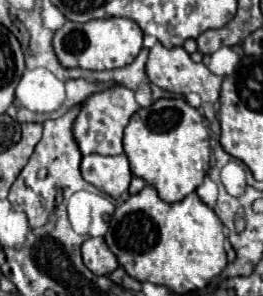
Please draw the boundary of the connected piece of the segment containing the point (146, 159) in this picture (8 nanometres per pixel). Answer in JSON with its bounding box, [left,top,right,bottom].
[123,99,211,203]

